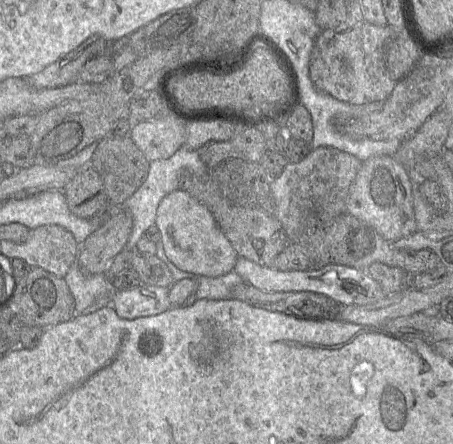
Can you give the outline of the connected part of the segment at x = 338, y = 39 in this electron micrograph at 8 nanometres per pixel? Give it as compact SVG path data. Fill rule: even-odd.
M367 21L344 32L321 30L309 61L311 81L317 89L347 103L367 104L386 100L397 83L386 65L387 44L393 36L394 29L388 24L378 26Z

